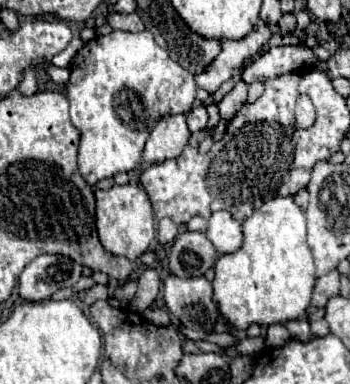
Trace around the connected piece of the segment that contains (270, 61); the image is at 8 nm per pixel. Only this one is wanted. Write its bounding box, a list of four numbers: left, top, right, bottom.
[243,46,317,84]

